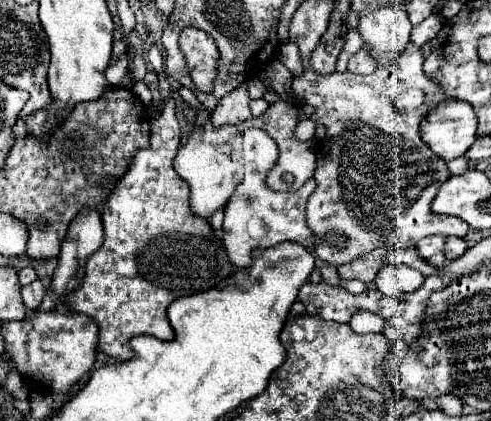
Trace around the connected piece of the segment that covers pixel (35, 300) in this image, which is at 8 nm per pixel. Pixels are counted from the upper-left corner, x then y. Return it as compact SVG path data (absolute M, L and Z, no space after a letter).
M40 279L22 287L22 301L24 301L26 309L34 311L42 303L42 299L44 299L44 285Z

